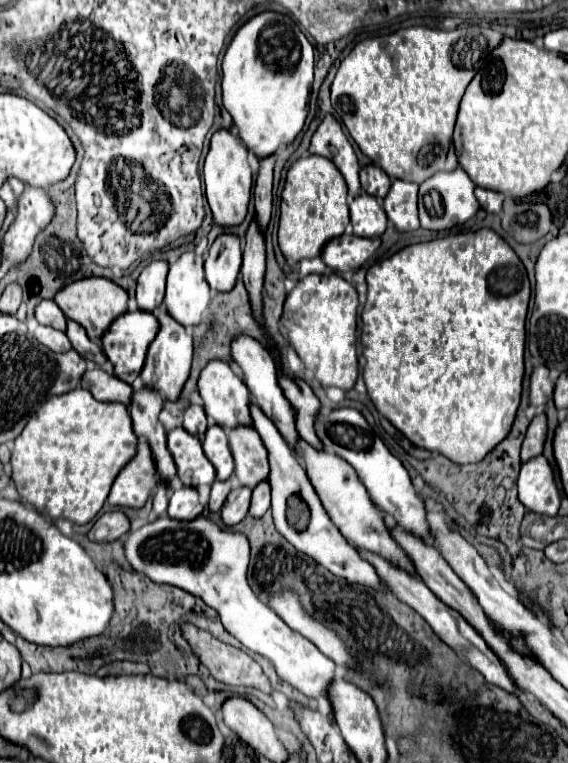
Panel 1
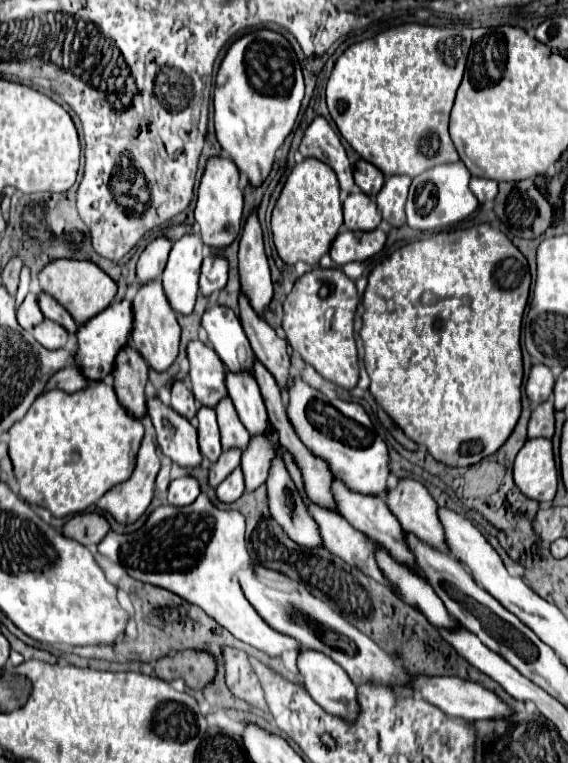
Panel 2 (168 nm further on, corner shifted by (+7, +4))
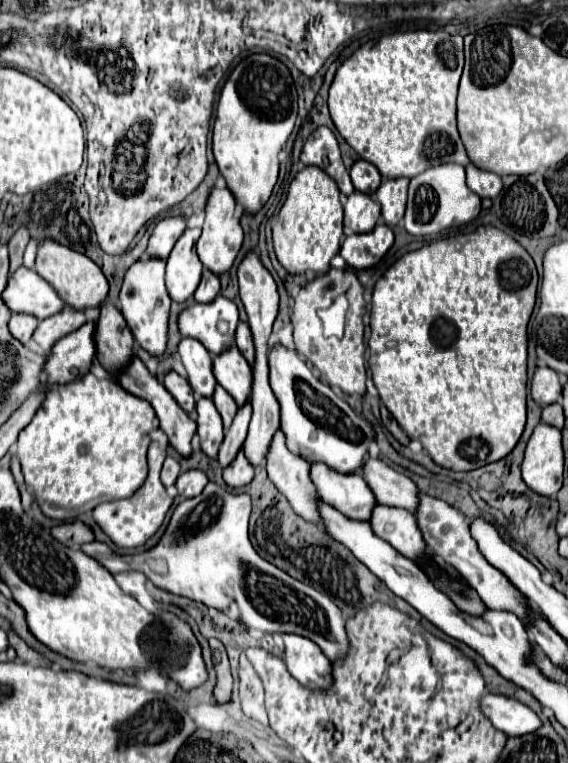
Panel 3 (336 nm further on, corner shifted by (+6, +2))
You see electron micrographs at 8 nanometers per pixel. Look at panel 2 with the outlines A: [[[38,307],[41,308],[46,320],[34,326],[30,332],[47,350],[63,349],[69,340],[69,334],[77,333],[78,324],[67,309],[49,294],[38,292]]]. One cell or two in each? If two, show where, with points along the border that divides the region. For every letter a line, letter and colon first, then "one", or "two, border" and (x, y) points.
A: two, border (46, 319), (58, 323), (68, 334)

